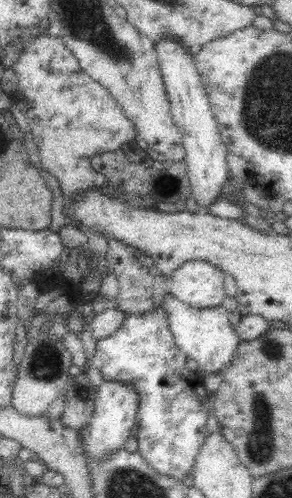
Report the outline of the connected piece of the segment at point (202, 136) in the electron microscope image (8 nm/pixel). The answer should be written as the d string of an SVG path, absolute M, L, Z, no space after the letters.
M159 38L153 44L170 103L170 114L183 136L181 142L185 150L184 160L188 165L189 197L195 199L200 211L207 213L208 207L220 197L221 188L228 180L228 167L225 160L227 148L221 141L221 134L212 114L204 84L196 70L193 54L177 40Z

